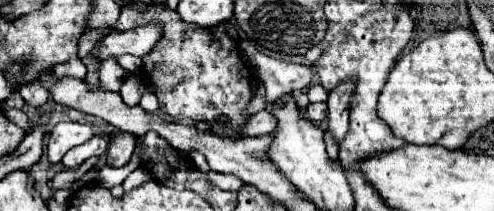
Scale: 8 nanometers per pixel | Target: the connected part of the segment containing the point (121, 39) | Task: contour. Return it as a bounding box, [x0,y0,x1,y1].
[93,19,163,59]

